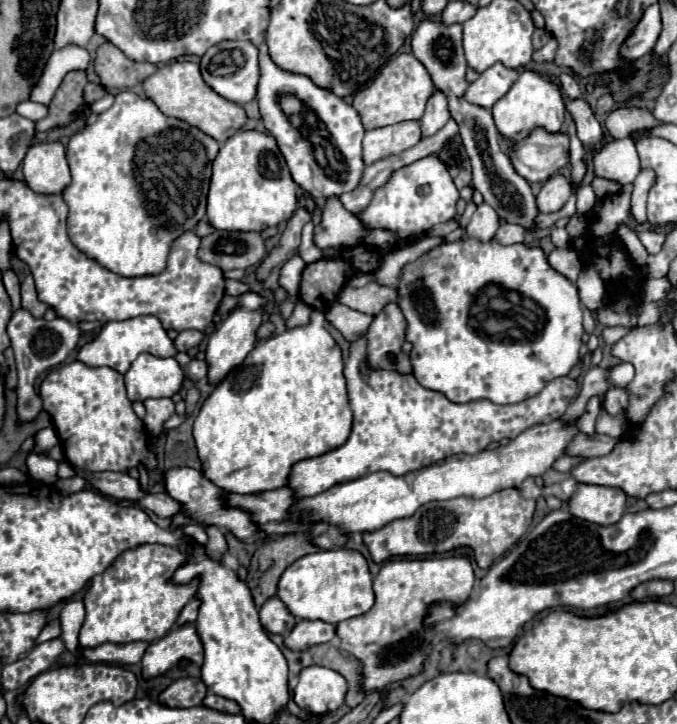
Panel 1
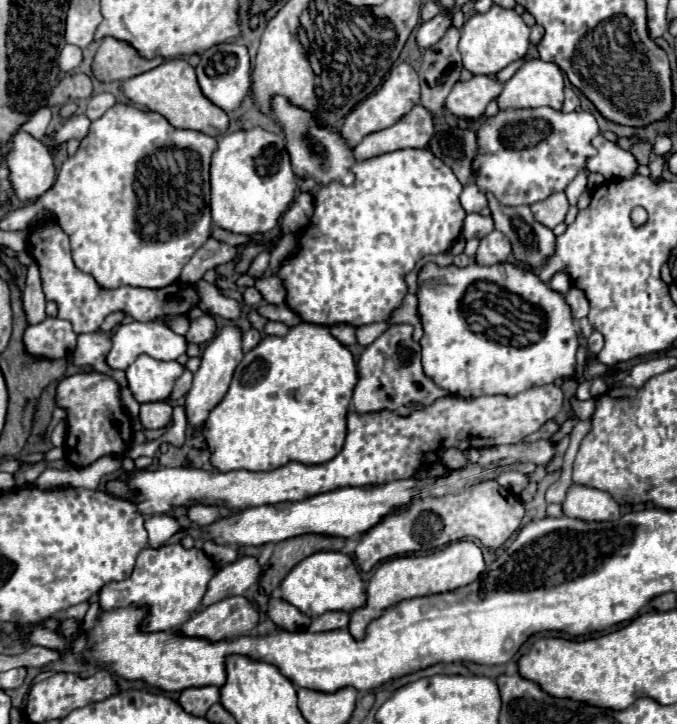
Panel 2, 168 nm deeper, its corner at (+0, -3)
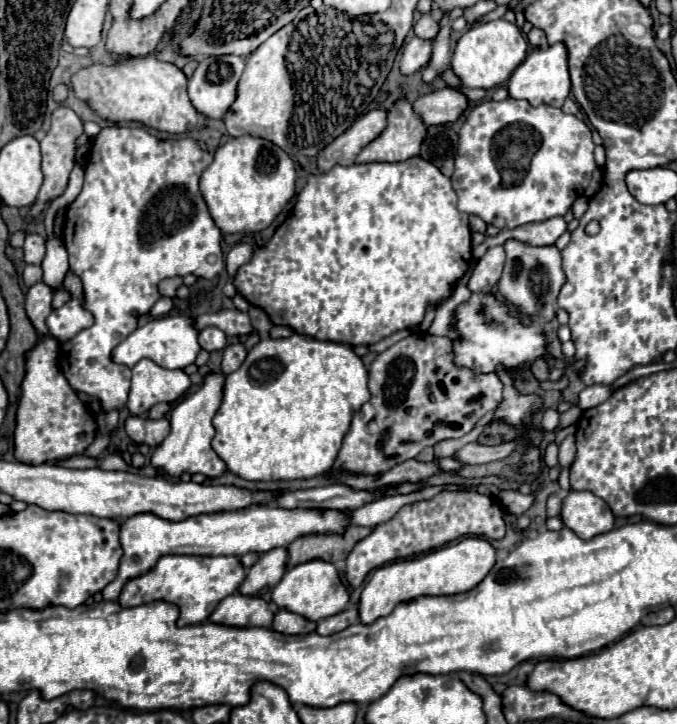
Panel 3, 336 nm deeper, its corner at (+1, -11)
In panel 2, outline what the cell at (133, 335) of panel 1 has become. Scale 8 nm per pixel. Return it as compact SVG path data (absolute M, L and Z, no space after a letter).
M128 322L120 324L112 334L112 350L106 364L114 370L126 370L140 354L156 360L176 360L186 352L184 336L174 334L160 322Z

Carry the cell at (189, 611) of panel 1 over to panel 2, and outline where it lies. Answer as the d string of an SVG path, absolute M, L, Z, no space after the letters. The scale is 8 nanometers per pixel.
M244 556L232 564L220 566L216 576L210 580L208 590L198 606L196 612L222 602L232 596L242 596L250 590L250 586L256 584L260 578L260 572L264 572L264 566L258 566L258 560L252 556Z

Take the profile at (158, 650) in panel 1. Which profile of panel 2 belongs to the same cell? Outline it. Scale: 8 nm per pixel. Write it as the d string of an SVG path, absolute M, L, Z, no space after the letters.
M234 596L200 610L188 622L184 622L178 632L188 638L202 638L216 644L236 636L236 632L252 632L256 624L258 608L244 596Z

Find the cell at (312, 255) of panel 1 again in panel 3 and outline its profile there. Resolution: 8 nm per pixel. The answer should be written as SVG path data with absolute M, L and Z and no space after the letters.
M379 108L359 116L359 120L355 120L355 124L347 128L347 132L337 136L327 148L323 148L323 152L319 152L317 156L319 172L327 172L337 164L351 166L357 154L361 152L361 148L367 146L371 140L375 140L375 136L383 132L385 124L387 124L387 114L385 110Z

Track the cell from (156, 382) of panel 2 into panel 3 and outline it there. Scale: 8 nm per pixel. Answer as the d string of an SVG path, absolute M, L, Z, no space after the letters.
M141 360L133 366L131 392L127 410L135 416L145 416L159 402L173 404L189 390L191 380L183 370L167 370L153 360Z

